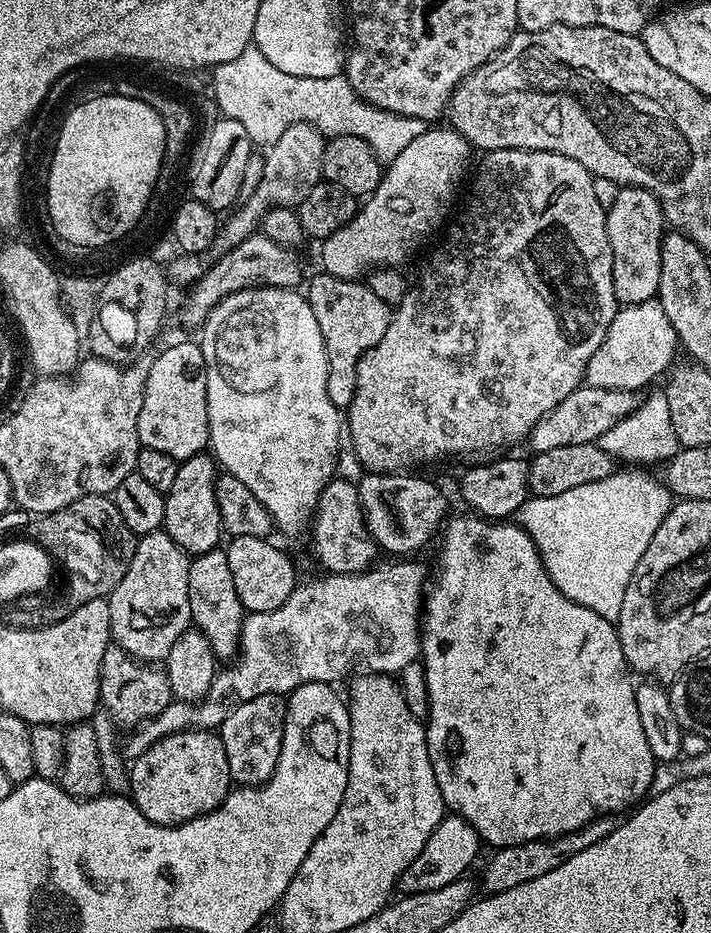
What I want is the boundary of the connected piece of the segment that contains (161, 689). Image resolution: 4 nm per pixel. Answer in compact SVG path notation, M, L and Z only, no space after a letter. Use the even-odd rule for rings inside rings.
M109 646L106 654L102 654L102 670L100 671L100 704L110 712L117 725L135 726L144 724L154 714L166 710L174 697L168 681L167 671L158 669L151 663L135 660L126 650Z

